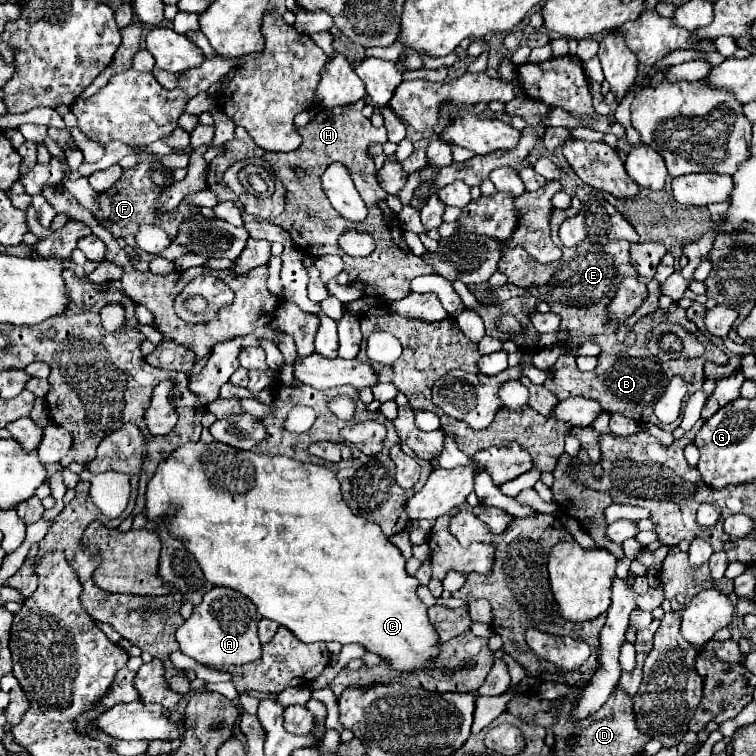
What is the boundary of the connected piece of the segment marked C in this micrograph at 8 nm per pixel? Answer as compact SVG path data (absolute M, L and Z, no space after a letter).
M193 442L183 444L181 448L175 448L165 460L159 462L153 478L147 482L145 488L145 514L149 524L153 526L167 526L167 532L173 538L183 540L185 548L189 554L195 556L199 568L205 574L205 580L209 580L213 586L225 586L231 590L237 590L245 594L257 608L259 614L289 628L301 642L339 642L339 644L361 644L367 646L369 652L379 654L383 660L391 664L391 668L399 672L411 672L415 668L423 668L433 656L437 656L437 644L439 636L435 628L429 624L427 618L427 606L417 598L417 578L407 576L405 572L405 558L401 556L399 548L395 548L387 536L383 536L381 528L377 524L371 524L351 512L351 508L345 504L341 498L339 490L339 480L335 472L327 466L321 464L311 464L311 462L297 462L287 456L259 456L253 452L237 450L229 444L221 442Z

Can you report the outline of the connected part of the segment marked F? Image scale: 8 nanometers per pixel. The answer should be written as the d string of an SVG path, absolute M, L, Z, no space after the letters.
M141 154L139 156L141 162L137 162L135 166L123 170L123 176L119 178L119 182L116 182L107 192L99 194L99 212L95 214L95 218L99 220L101 226L105 226L115 238L125 238L127 244L137 252L139 246L135 244L135 236L139 232L139 226L143 224L155 224L159 228L163 228L171 238L177 234L177 226L179 222L191 212L185 204L179 204L179 208L171 214L161 214L161 216L155 216L155 198L157 194L161 192L161 186L155 186L149 178L149 172L155 170L155 168L163 168L159 164L159 160L155 160L155 156L151 154Z

